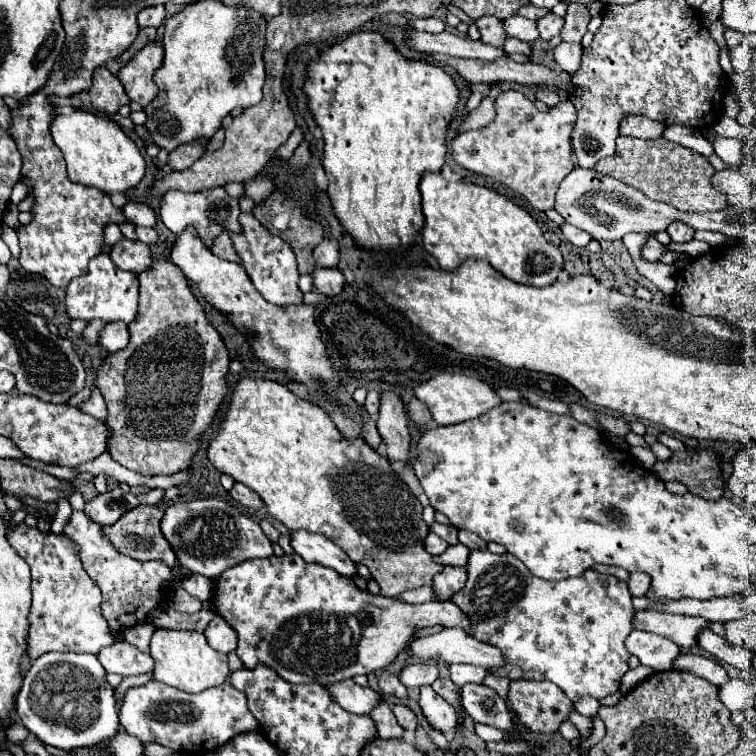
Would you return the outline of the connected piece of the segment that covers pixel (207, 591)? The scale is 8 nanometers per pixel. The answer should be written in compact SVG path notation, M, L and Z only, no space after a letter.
M187 574L183 580L183 588L201 602L207 602L211 600L213 594L213 580L205 580L205 576L197 576L197 574Z

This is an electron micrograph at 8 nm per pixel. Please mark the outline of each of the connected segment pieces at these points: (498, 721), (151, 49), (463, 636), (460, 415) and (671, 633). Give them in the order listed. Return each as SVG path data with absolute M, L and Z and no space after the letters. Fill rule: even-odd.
M465 684L461 688L461 696L463 696L461 702L463 702L465 712L475 722L501 728L505 732L511 732L515 740L523 740L523 736L515 728L507 702L493 688L485 684Z
M159 42L147 44L137 56L119 70L119 80L127 96L141 104L143 108L157 96L157 86L153 84L153 74L163 64L163 46Z
M443 628L433 636L417 638L411 644L411 650L419 658L437 658L447 664L475 664L485 670L501 668L505 664L505 656L497 646L483 644L461 628Z
M441 372L441 374L433 376L429 382L419 384L415 388L415 396L429 406L433 420L439 426L451 426L451 424L461 424L461 422L479 418L503 402L497 396L497 392L493 392L485 382L465 376L465 374L453 374L453 372Z
M641 610L637 612L633 626L637 630L653 632L667 636L681 648L693 648L697 646L697 636L701 630L709 628L711 622L699 616L681 616L681 614L667 614L667 612L655 612L655 610Z

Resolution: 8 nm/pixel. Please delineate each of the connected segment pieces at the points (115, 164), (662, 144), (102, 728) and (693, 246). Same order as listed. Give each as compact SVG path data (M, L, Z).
M81 110L69 116L57 114L51 124L51 134L67 162L67 176L75 184L93 186L105 194L115 194L135 188L145 174L145 160L135 142L107 118Z
M619 136L615 154L607 156L605 160L599 160L593 168L605 176L617 178L617 180L645 192L645 196L649 196L651 200L661 200L661 202L673 204L675 208L681 208L681 210L709 212L709 210L727 208L727 202L725 202L727 196L711 184L715 170L709 164L709 160L681 144L669 142L665 138L641 140L641 138L633 138L633 136Z
M71 652L39 656L25 674L17 696L17 716L43 744L67 752L103 744L121 728L113 688L105 680L105 670L93 654Z
M695 239L686 242L685 244L677 244L675 242L670 242L665 246L665 250L667 251L681 251L692 258L698 258L711 250L711 246L705 242L697 241Z

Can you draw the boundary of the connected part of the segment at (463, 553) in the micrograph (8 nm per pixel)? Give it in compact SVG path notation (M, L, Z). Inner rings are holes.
M455 544L455 546L449 546L443 554L433 556L433 562L441 566L457 568L457 566L467 566L467 556L469 556L469 548L463 544Z

